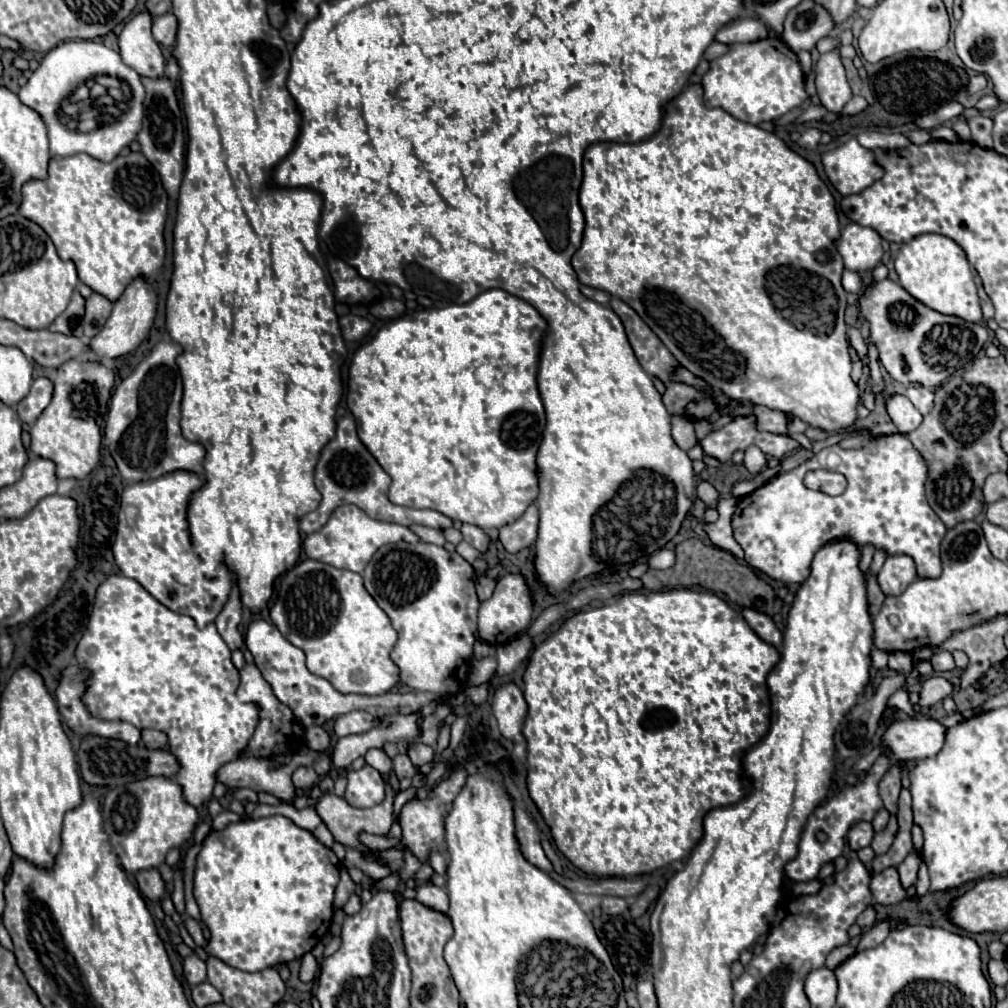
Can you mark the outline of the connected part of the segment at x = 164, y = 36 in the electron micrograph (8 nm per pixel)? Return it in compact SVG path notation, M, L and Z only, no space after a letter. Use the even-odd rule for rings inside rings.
M173 13L161 15L157 19L153 19L153 37L157 43L173 47L175 45L175 35L177 35L177 19Z

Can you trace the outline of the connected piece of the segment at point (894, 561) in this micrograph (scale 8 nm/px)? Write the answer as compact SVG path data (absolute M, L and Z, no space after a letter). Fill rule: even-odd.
M887 555L879 571L879 585L885 595L901 595L915 577L915 561L909 555Z

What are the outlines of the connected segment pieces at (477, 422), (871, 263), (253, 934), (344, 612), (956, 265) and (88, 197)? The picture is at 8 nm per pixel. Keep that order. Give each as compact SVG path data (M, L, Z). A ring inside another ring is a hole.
M489 289L479 293L475 299L463 305L447 305L441 308L418 309L413 313L389 321L367 345L363 345L351 365L347 379L347 407L355 417L357 435L367 451L377 459L377 463L385 469L385 473L393 479L389 487L389 499L395 505L415 507L415 509L433 509L439 511L453 521L471 523L481 529L499 529L507 523L513 523L523 515L523 511L535 503L539 493L537 481L537 463L535 455L541 443L541 435L545 429L545 411L537 391L537 363L541 339L547 329L545 319L531 307L527 301L503 291Z
M849 223L841 231L839 241L835 241L835 247L843 257L845 269L855 273L865 273L875 269L875 265L883 257L879 233L871 227L863 227L857 223Z
M271 815L271 817L261 817L261 819L243 819L237 823L229 823L221 831L211 831L205 837L205 841L201 843L201 849L195 857L195 871L193 871L193 895L195 895L195 901L197 901L199 911L201 911L201 921L205 923L205 927L211 935L211 939L207 941L207 947L205 947L207 953L223 959L227 965L241 969L241 971L261 971L261 969L283 965L283 963L289 963L293 959L303 957L329 931L329 921L327 923L323 921L323 911L331 909L331 919L333 919L333 895L335 895L337 881L339 881L339 859L337 859L337 855L329 847L325 847L319 839L315 839L315 835L311 831L297 827L291 819L287 819L283 815Z
M301 559L279 577L269 619L291 645L305 653L307 669L327 679L343 695L383 695L401 681L399 667L389 657L397 631L367 593L359 573Z
M925 233L915 237L913 241L901 245L899 255L895 259L895 271L899 275L899 283L927 307L943 315L961 317L965 321L973 321L973 323L981 321L977 285L969 271L965 251L953 239L935 233Z
M79 153L79 155L71 155L71 157L51 157L49 159L49 169L47 169L47 179L33 179L33 181L27 181L23 187L21 187L21 205L19 205L19 213L27 219L31 219L33 223L37 223L53 241L55 249L57 249L57 255L63 259L63 261L73 261L75 267L77 267L77 275L79 279L89 285L95 293L101 293L105 295L109 301L117 301L121 297L121 293L125 291L125 287L139 275L145 275L149 281L155 281L157 279L157 273L163 265L163 259L165 259L165 243L163 243L163 227L165 227L165 217L167 217L167 193L161 185L161 179L157 175L157 171L153 169L153 165L141 155L141 153L129 153L129 155L119 155L115 157L113 161L109 163L103 163L103 161L97 161L85 153Z

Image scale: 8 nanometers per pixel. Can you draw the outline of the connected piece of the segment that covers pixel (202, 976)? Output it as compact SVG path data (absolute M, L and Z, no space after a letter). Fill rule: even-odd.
M195 953L189 955L183 963L183 971L185 971L185 979L191 983L191 985L199 985L199 983L205 983L207 979L207 969L205 969L205 961L201 961Z

